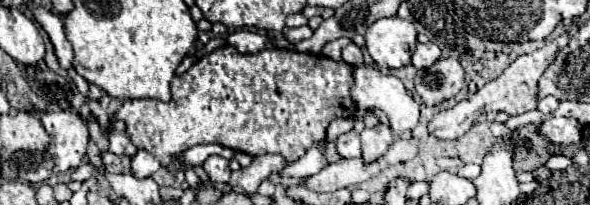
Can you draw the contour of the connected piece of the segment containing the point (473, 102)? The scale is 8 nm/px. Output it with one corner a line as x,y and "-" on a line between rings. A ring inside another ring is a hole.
561,35
557,39
553,39
551,43
545,43
545,47
537,49
535,53
529,53
529,55
521,55
517,57
509,69
497,77
495,81
487,83
485,87
481,87
475,95
471,95
467,101
461,101
457,103
453,109
447,109
447,111
439,111
431,125
429,125
429,131
439,137
439,139
459,139
475,121
481,113
487,113
487,111
505,111
507,115
521,115
521,113
527,113
527,111
533,111
537,107
537,101
539,101
539,89
537,89
537,83
543,75
543,71
555,61
557,53
567,45
569,37
567,35

